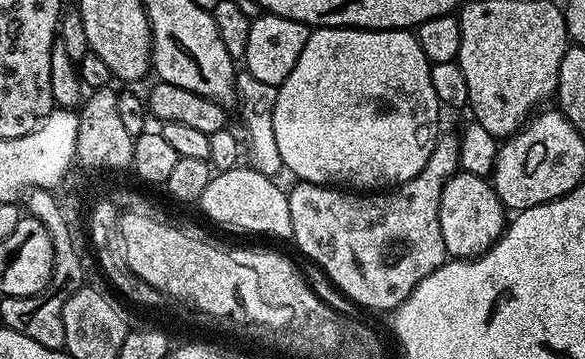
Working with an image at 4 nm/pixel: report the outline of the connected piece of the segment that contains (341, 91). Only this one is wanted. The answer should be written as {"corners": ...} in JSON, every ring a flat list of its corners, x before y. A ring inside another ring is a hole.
{"corners":[[314,28,308,42,304,42,304,50,296,66,292,66,292,74,277,85,278,97,276,110,272,118,272,126,276,130,276,150,280,150,283,169,291,172,295,181,303,184,324,184,327,186,345,186,350,190,390,190,400,184,407,184,428,162,434,144,438,141,438,111,440,105,436,98,436,90,432,90,432,74,430,60,420,50,420,42,413,31,401,28]]}

